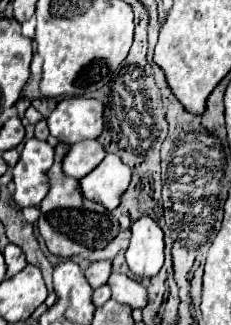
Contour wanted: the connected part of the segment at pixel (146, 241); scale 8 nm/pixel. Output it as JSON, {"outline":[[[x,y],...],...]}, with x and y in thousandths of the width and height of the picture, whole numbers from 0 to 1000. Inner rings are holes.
{"outline":[[[606,668],[563,698],[563,754],[545,766],[545,809],[589,852],[684,846],[710,809],[710,717],[649,668]]]}

